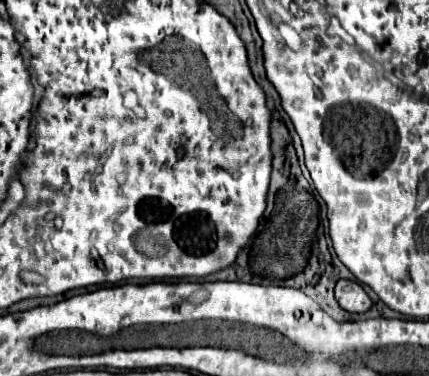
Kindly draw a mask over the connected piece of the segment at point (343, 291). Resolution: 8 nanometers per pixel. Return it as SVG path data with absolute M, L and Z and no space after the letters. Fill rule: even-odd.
M338 280L336 284L336 300L346 312L366 312L372 306L370 296L358 282L352 280Z

